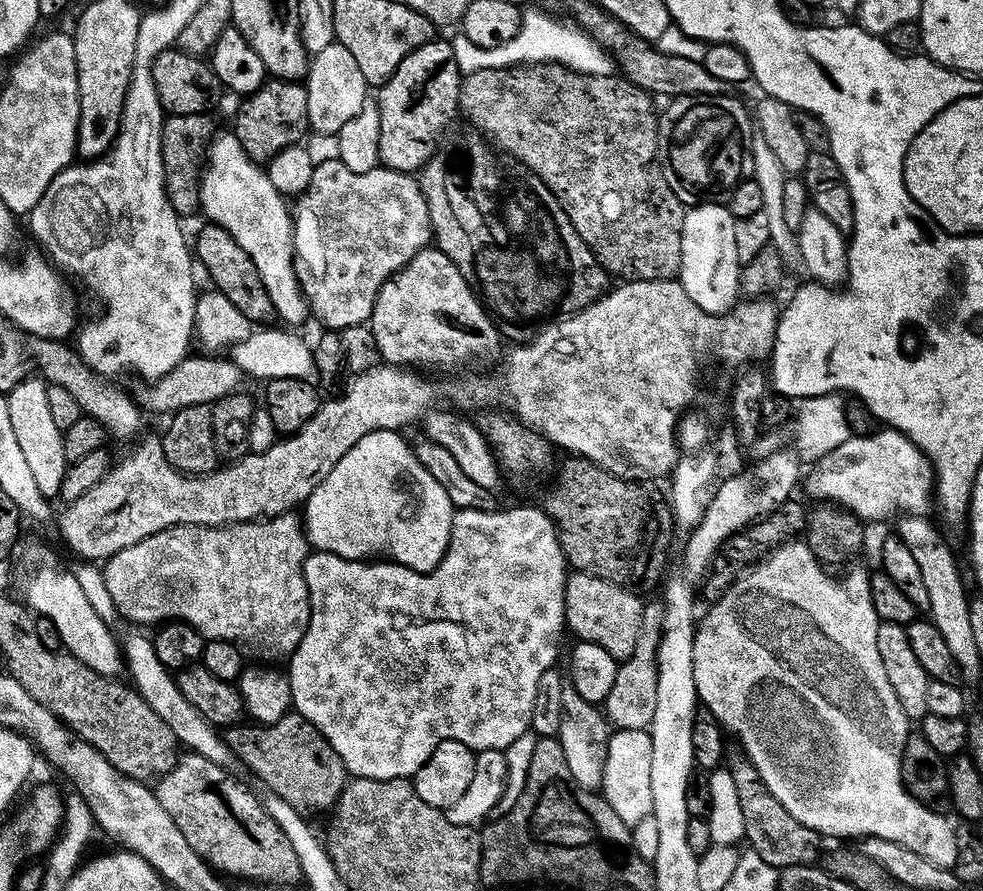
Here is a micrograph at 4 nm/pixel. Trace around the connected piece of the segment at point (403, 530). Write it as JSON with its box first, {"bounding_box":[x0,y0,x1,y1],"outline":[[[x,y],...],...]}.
{"bounding_box":[302,430,452,572],"outline":[[[390,430],[366,434],[366,438],[354,442],[354,446],[338,458],[338,466],[309,494],[302,512],[305,512],[306,532],[313,549],[333,552],[347,560],[387,558],[415,572],[433,572],[444,561],[452,542],[452,503],[446,498],[446,490],[434,482],[434,474],[418,462],[413,445],[400,436],[403,435],[399,431]]]}

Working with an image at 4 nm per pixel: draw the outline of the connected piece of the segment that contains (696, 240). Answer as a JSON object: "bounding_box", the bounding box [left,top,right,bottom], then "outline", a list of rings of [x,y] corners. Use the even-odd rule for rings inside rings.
{"bounding_box":[680,203,740,316],"outline":[[[727,203],[693,204],[684,213],[682,222],[682,262],[680,285],[690,294],[690,302],[710,316],[718,316],[731,310],[738,303],[740,269],[738,242],[734,238],[737,219]]]}

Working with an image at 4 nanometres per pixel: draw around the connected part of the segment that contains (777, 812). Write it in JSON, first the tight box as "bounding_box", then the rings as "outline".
{"bounding_box":[730,754,822,870],"outline":[[[737,754],[732,760],[730,771],[734,778],[734,787],[738,789],[738,803],[742,806],[742,822],[744,823],[744,840],[751,851],[757,852],[770,866],[777,870],[790,866],[815,865],[821,859],[822,837],[813,828],[802,826],[774,794],[762,782],[756,767],[743,755]]]}

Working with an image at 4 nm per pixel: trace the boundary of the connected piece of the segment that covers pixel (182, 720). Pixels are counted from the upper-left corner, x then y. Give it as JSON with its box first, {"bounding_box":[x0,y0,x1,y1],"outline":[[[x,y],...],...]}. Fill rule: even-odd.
{"bounding_box":[121,626,235,767],"outline":[[[130,626],[121,634],[121,653],[126,670],[128,668],[132,678],[131,683],[136,692],[148,706],[173,730],[177,741],[191,752],[196,752],[215,765],[231,767],[235,763],[235,756],[226,746],[223,735],[211,725],[204,716],[198,714],[198,710],[186,701],[182,692],[178,690],[175,677],[169,669],[162,666],[158,656],[154,652],[153,639],[142,633],[141,629]]]}

